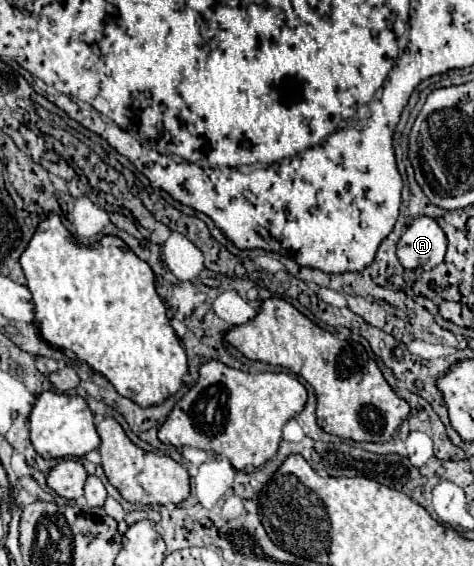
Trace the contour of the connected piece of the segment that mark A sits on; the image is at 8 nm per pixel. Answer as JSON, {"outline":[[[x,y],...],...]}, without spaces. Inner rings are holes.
{"outline":[[[420,216],[396,244],[396,256],[406,270],[430,270],[444,260],[446,236],[434,218]]]}

